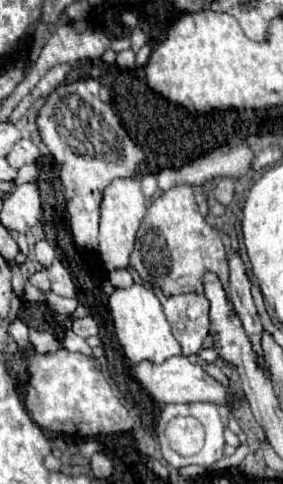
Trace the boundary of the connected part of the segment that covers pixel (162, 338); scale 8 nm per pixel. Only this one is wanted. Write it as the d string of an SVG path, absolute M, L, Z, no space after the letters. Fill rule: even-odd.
M132 285L130 289L116 289L110 295L110 315L112 315L114 327L116 327L118 341L132 365L138 365L142 361L160 365L170 357L182 355L180 343L176 343L176 337L172 335L172 329L166 321L162 305L160 305L158 297L154 295L152 287Z

